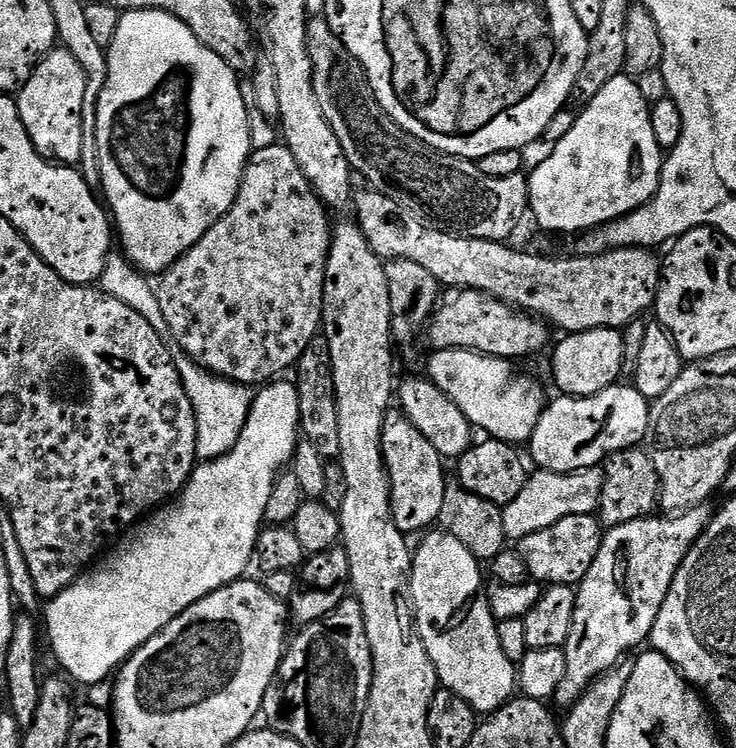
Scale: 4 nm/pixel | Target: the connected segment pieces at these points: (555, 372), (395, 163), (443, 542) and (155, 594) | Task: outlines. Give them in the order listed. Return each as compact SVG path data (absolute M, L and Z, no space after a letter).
M599 328L585 332L573 332L563 337L564 341L553 347L552 376L556 379L559 391L565 396L593 396L609 388L611 384L621 379L624 371L624 334L615 328Z
M312 18L308 21L308 49L314 78L314 94L322 105L322 114L330 122L330 130L342 142L342 150L350 162L357 177L365 176L375 191L394 198L410 214L424 221L430 228L448 232L451 236L462 238L482 238L483 240L507 241L508 235L520 224L523 216L529 215L528 176L524 172L510 174L510 178L490 178L482 174L479 163L464 160L460 156L448 156L438 152L429 144L424 144L417 136L412 136L405 128L398 126L382 110L382 106L372 95L372 88L361 66L346 50L342 38L323 18Z
M432 530L423 537L424 541L420 544L420 549L415 549L412 558L412 603L414 605L414 615L416 618L416 631L420 634L420 640L426 646L426 650L430 654L430 662L434 662L436 667L436 679L443 687L448 688L454 694L458 694L458 698L466 698L466 702L470 702L470 706L477 714L491 714L498 709L504 707L509 700L513 699L514 693L518 688L518 668L510 658L506 658L506 654L502 654L502 642L498 642L498 623L493 616L490 606L488 605L488 594L486 591L486 583L484 584L484 576L486 580L486 572L482 569L481 561L474 558L474 554L470 554L470 550L466 550L466 546L462 546L462 542L458 542L458 538L454 538L449 532L443 530Z
M289 382L289 384L285 386L284 396L267 396L264 390L260 390L255 393L254 400L255 404L250 410L246 426L242 430L238 442L229 452L224 456L219 456L217 460L206 460L197 463L196 467L192 469L191 478L188 480L188 483L184 485L179 496L175 497L171 502L165 503L163 506L155 509L151 514L145 516L143 520L133 524L131 528L127 529L127 531L115 541L114 547L99 563L89 568L83 576L75 580L62 594L53 596L47 601L46 607L42 612L42 624L46 629L47 643L48 640L52 643L52 652L56 655L57 662L65 668L63 671L67 673L77 685L80 683L84 684L84 686L91 686L107 681L109 677L119 669L124 661L131 658L131 656L133 656L150 638L154 638L158 635L174 617L178 614L182 614L194 602L206 598L219 588L225 588L228 584L233 584L235 580L241 579L241 577L247 573L244 571L247 570L248 563L250 565L253 563L256 554L256 543L260 537L260 530L265 527L266 524L264 515L266 514L266 506L270 503L270 494L274 490L276 479L279 478L281 472L285 471L285 469L291 465L292 458L296 454L296 446L301 443L302 440L302 433L300 431L300 402L298 400L298 390L296 389L295 383Z

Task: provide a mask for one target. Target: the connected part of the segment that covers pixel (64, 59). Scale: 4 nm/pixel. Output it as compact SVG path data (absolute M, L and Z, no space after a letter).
M53 50L32 69L32 76L18 93L16 105L38 154L60 166L79 165L82 158L82 104L86 102L86 74L74 54Z

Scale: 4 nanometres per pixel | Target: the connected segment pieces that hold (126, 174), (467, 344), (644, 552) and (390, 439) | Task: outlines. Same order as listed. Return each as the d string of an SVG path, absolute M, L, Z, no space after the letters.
M142 10L141 12L125 12L121 15L118 22L118 34L114 34L114 42L108 49L108 77L106 78L106 86L100 95L98 102L98 158L100 159L100 188L102 189L103 199L106 201L107 207L110 209L111 219L114 221L115 231L118 233L118 244L122 247L124 256L127 257L129 263L133 267L139 269L141 273L163 274L168 271L169 266L178 258L182 258L186 254L186 250L190 250L202 238L202 234L206 234L206 230L210 230L210 226L214 226L214 222L218 222L230 210L230 206L236 200L236 195L240 189L240 183L244 177L244 169L248 166L248 157L252 155L254 149L252 146L252 127L248 124L248 100L246 92L240 89L237 73L230 70L230 66L226 66L226 62L222 62L222 58L218 58L218 54L214 54L214 50L210 50L206 46L202 46L202 42L198 42L198 38L194 38L194 34L190 30L190 26L186 26L178 18L174 18L165 12L158 10Z
M466 288L443 293L426 336L432 339L431 347L436 350L465 348L484 356L497 356L503 360L519 362L523 356L532 356L544 347L549 347L548 332L550 333L549 325L539 316L519 311L513 305L487 296L484 292Z
M699 504L675 514L644 516L641 520L626 522L622 526L614 526L605 531L598 558L594 558L594 566L590 566L590 574L586 574L586 578L581 580L576 588L574 626L570 626L570 638L566 638L563 646L566 654L566 674L554 697L557 709L560 707L561 710L567 710L574 707L592 681L598 679L602 673L615 668L627 657L624 655L631 648L639 649L639 644L643 640L645 643L651 637L658 610L662 610L662 602L666 602L666 594L686 554L692 549L694 542L698 542L698 538L713 518L714 512L710 509L708 504Z
M399 410L389 411L384 420L382 454L390 478L392 517L398 530L411 534L431 529L442 514L442 502L449 485L449 481L444 480L445 457L440 456L430 442L426 442L422 430L418 430L414 422L406 419Z

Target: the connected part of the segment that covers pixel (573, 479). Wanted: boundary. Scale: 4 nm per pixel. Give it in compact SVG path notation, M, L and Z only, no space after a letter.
M600 466L583 468L581 472L533 471L518 498L503 505L502 526L506 526L509 541L519 542L526 534L538 534L538 530L546 530L546 526L554 526L554 522L562 522L562 518L593 515L599 509L603 486L604 470Z

